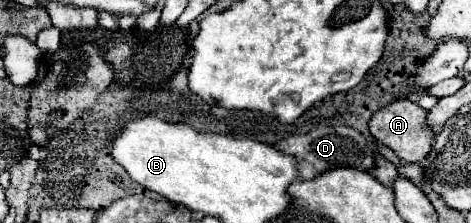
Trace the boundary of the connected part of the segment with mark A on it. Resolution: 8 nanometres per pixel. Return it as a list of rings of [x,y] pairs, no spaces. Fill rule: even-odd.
[[[399,99],[399,101],[393,101],[385,107],[381,107],[369,121],[369,131],[371,135],[387,145],[389,149],[393,149],[403,161],[409,161],[409,163],[419,163],[423,161],[431,149],[433,149],[433,141],[435,141],[435,133],[433,129],[429,129],[427,125],[427,111],[421,109],[417,103],[409,101],[409,99]]]

